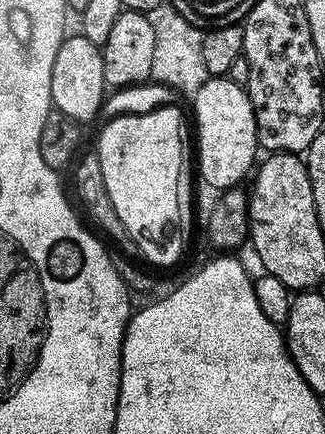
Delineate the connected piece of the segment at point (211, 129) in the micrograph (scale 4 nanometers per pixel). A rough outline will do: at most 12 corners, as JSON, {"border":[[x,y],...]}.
{"border":[[209,78],[192,96],[201,183],[230,190],[260,152],[250,95]]}

